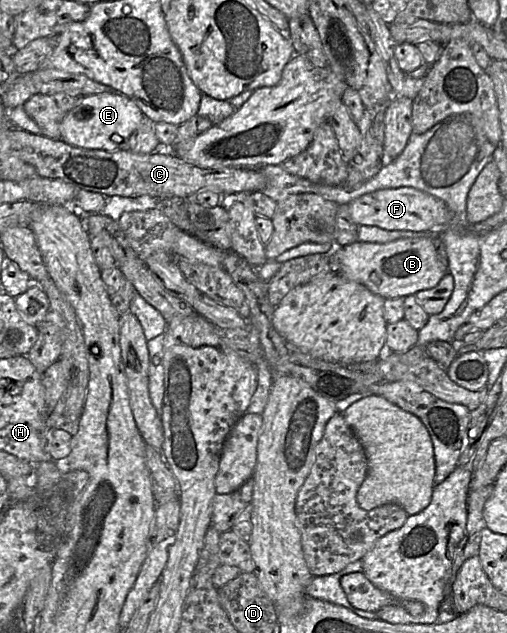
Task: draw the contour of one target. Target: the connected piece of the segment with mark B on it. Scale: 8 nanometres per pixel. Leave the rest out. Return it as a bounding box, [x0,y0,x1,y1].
[333,236,448,299]

